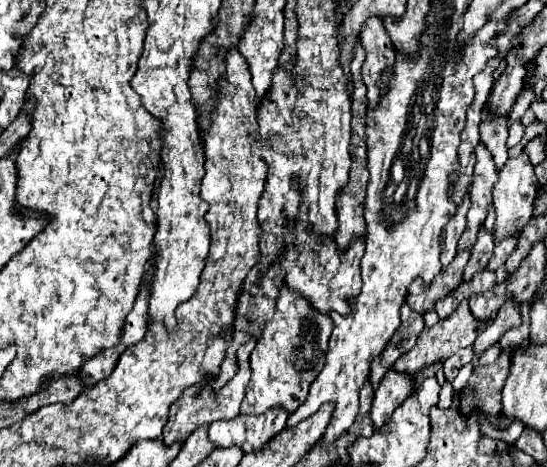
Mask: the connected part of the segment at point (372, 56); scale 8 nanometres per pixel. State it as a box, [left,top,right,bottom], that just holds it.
[361,17,395,107]

